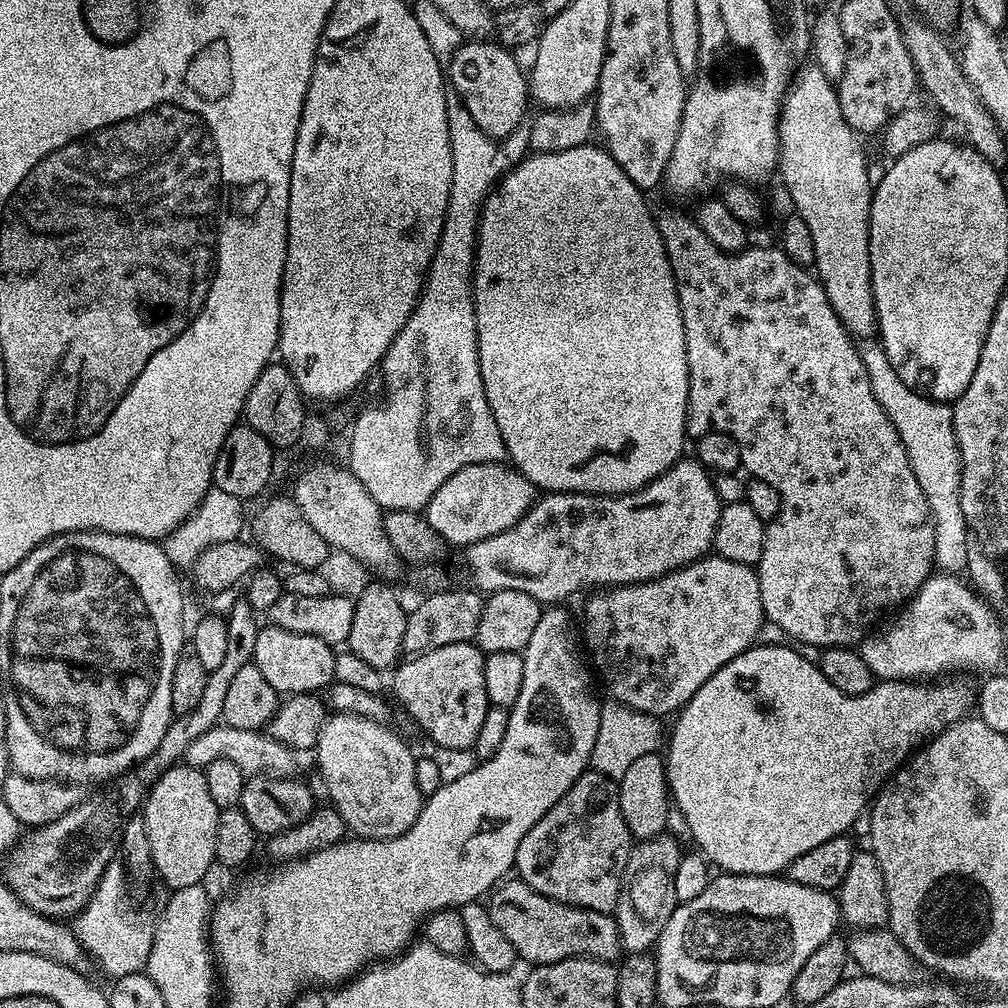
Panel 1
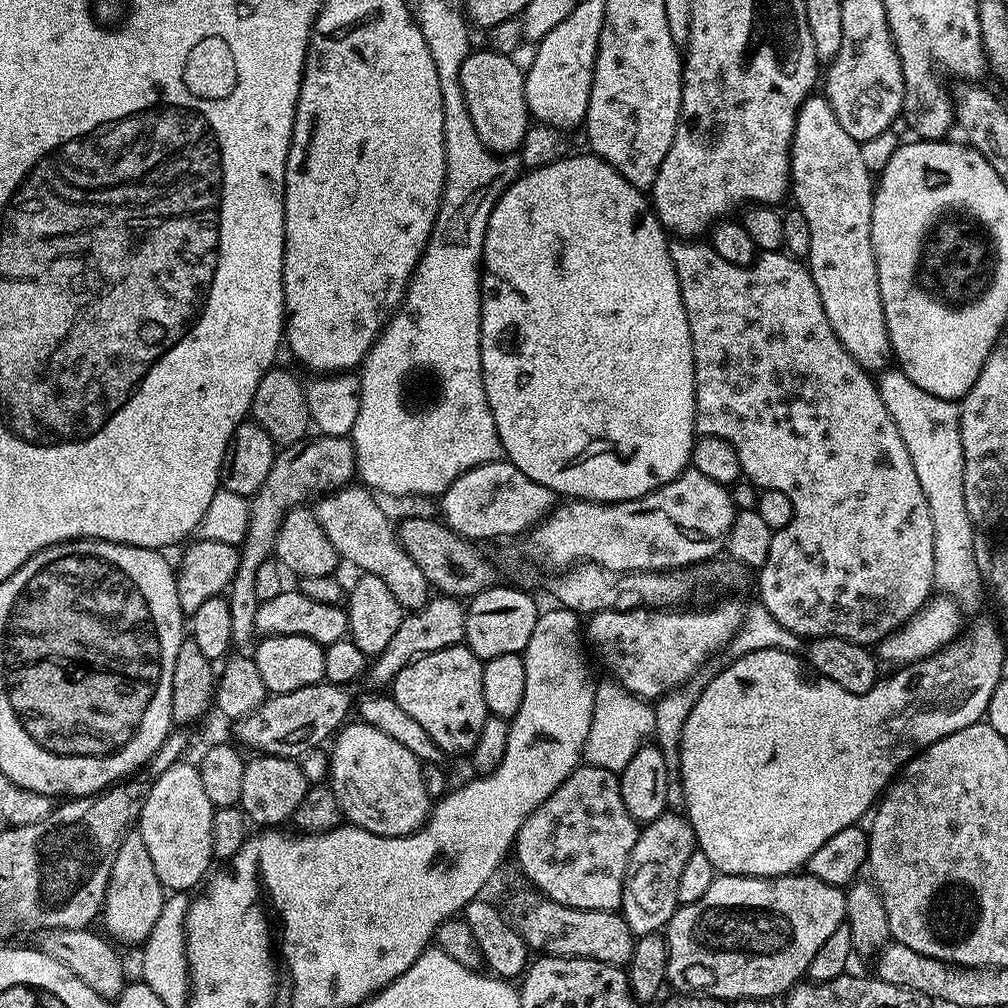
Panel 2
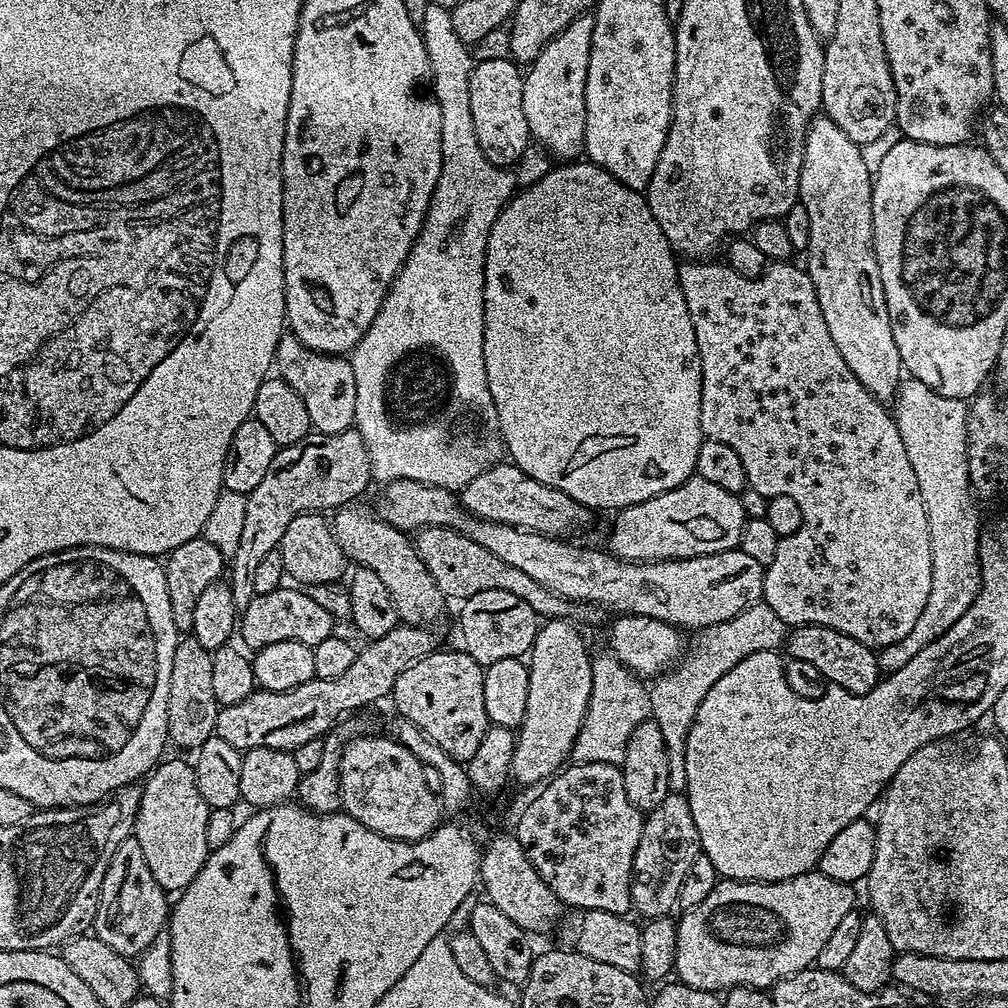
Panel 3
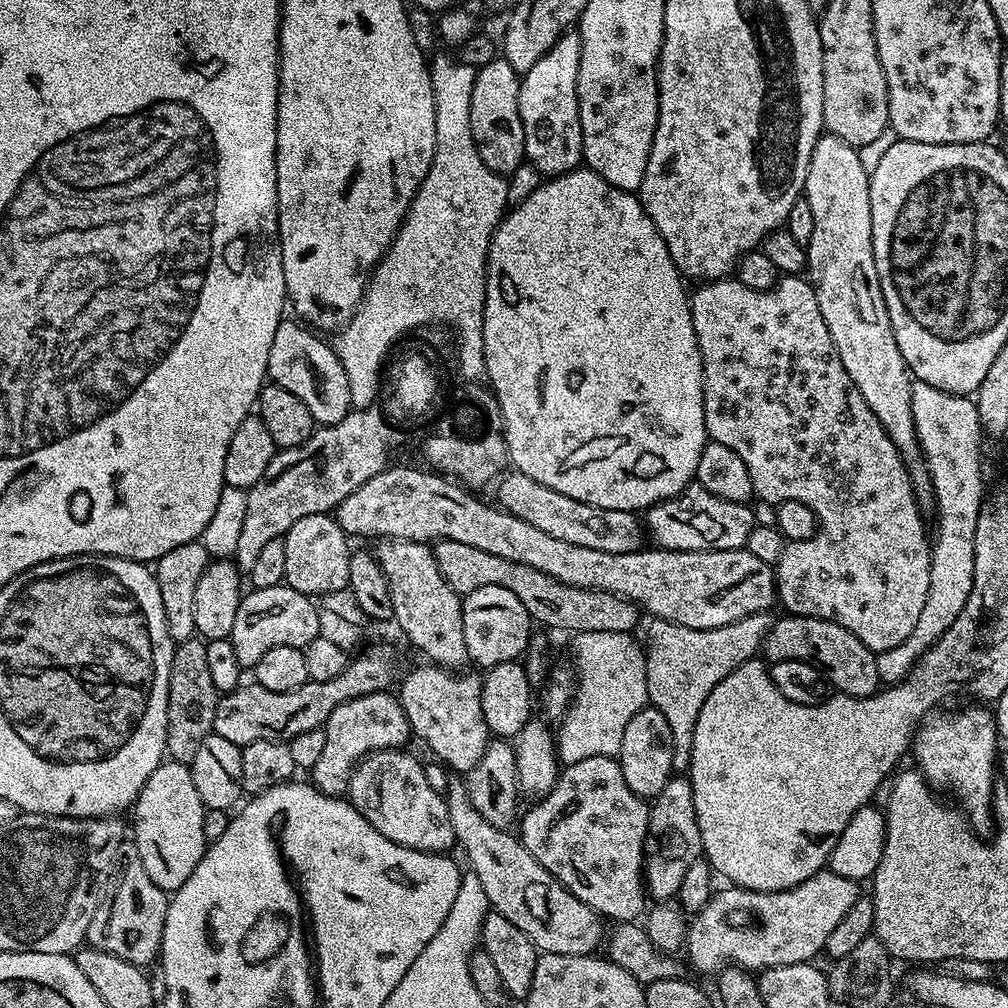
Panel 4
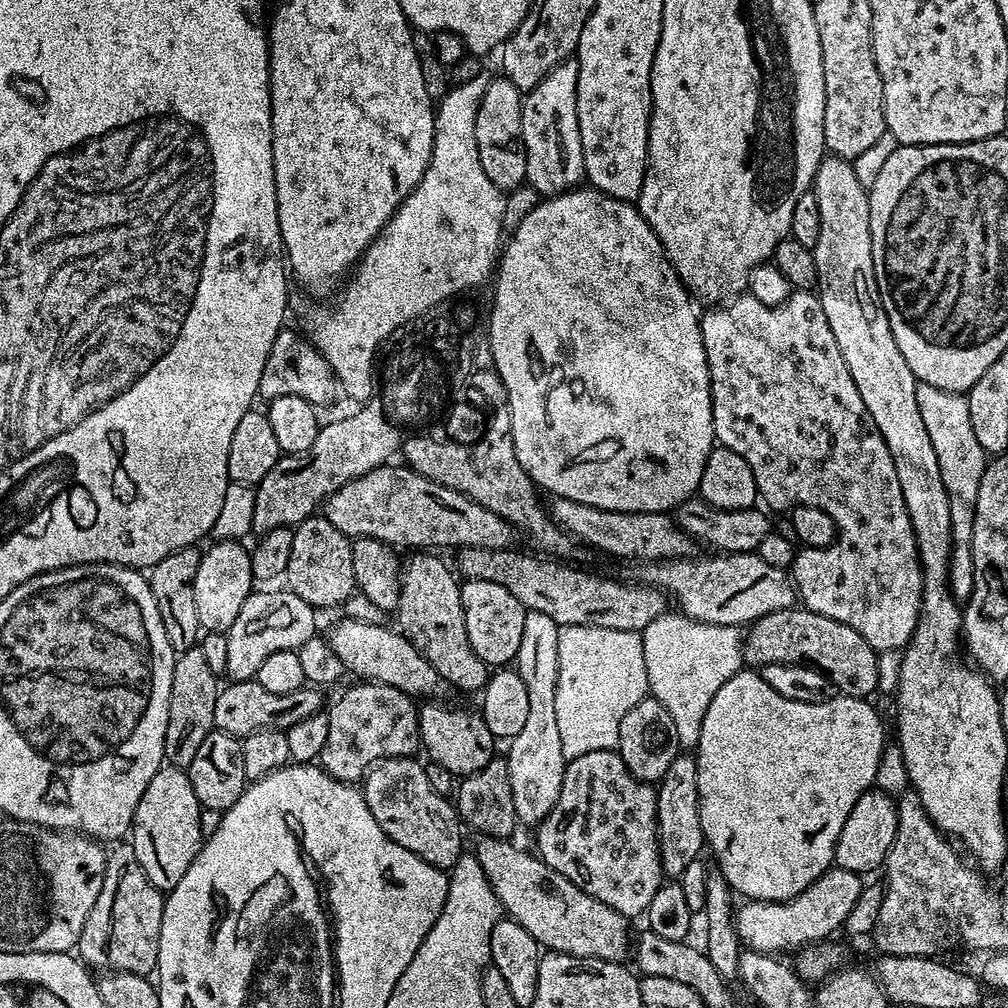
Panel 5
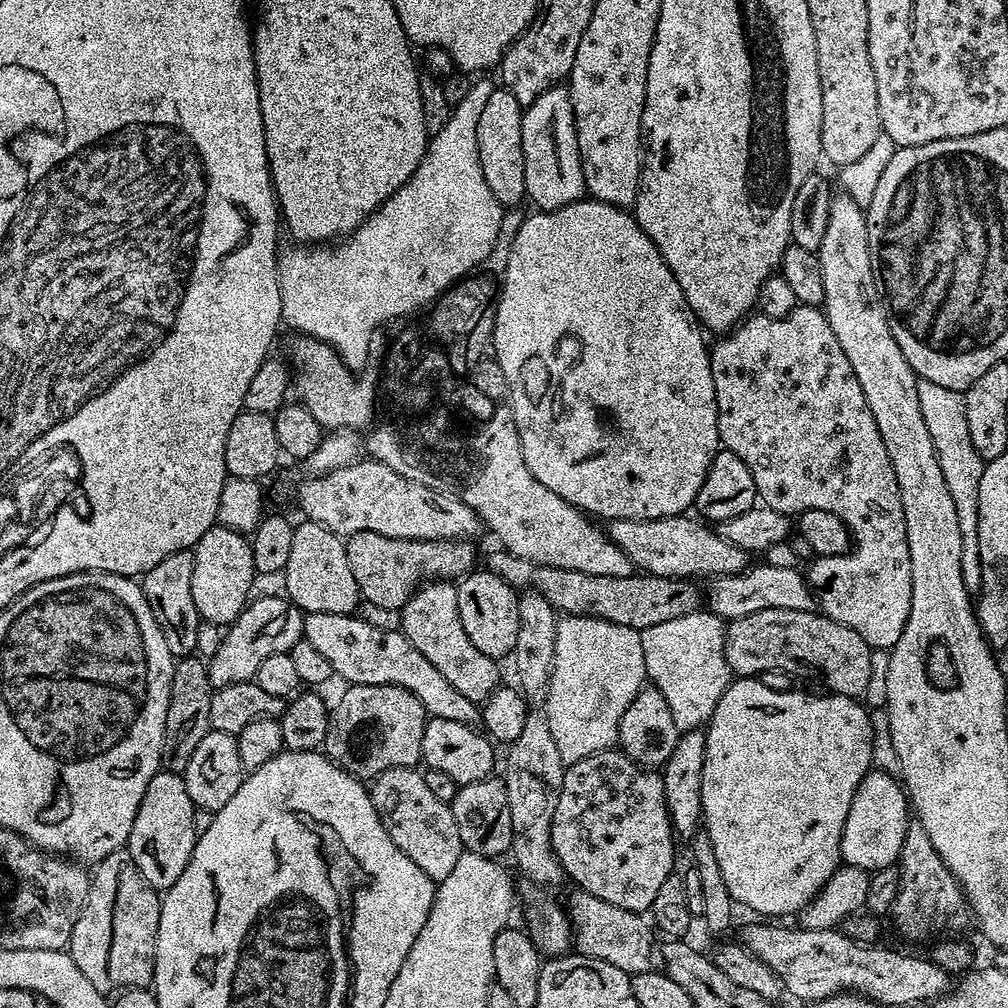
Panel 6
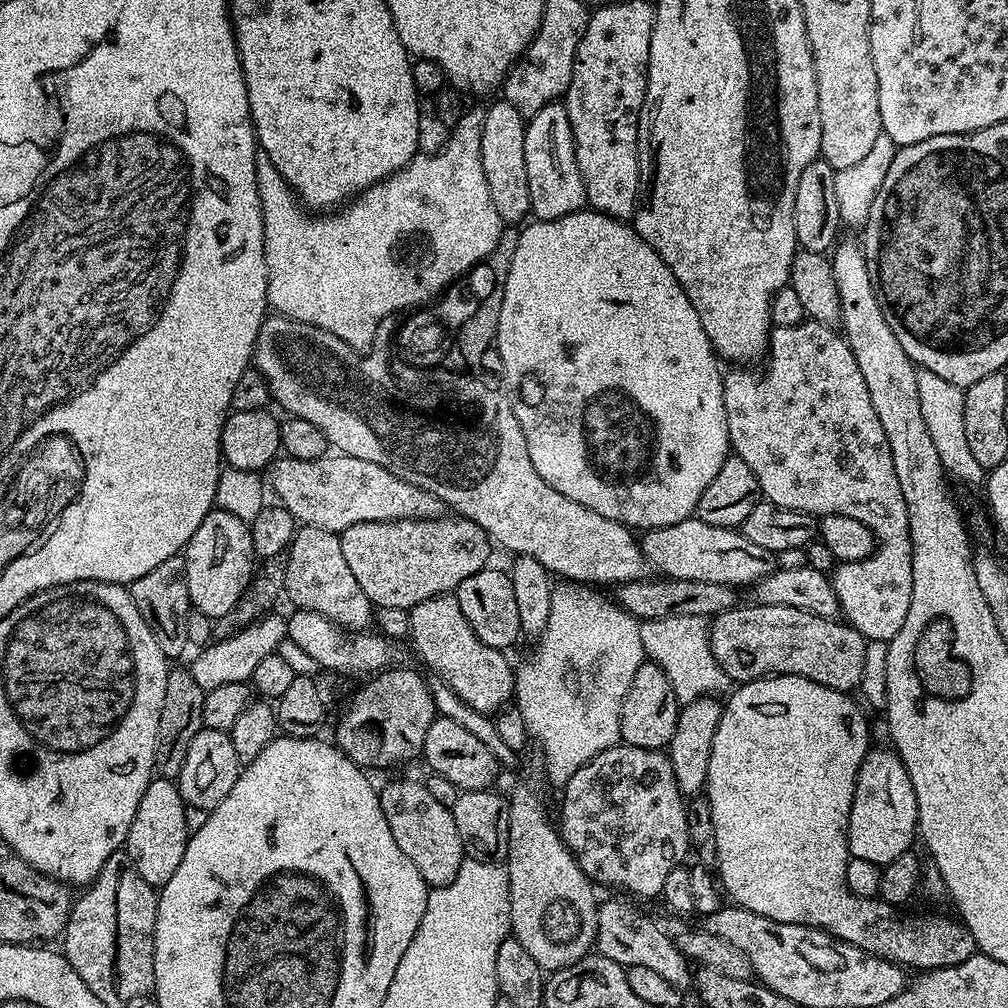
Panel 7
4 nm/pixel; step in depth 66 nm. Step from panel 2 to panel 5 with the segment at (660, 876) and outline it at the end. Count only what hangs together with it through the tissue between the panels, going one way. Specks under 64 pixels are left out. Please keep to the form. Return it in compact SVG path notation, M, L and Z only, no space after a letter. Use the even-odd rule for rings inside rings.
M681 754L674 758L674 762L670 762L670 770L666 770L664 777L658 782L656 788L656 831L660 837L660 865L664 871L665 877L679 878L682 870L686 870L686 866L690 866L690 862L694 862L701 855L700 851L705 851L704 831L702 830L702 822L700 821L700 803L698 802L698 766L696 765L695 755Z

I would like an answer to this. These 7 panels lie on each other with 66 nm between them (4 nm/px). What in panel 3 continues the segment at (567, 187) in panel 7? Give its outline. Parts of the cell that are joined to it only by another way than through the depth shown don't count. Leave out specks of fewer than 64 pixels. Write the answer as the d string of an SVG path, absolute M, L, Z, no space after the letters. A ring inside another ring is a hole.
M578 16L566 26L566 30L550 41L524 72L522 90L522 111L526 113L526 122L531 139L541 148L545 148L553 158L560 162L572 162L581 155L586 130L586 66L590 66L590 38L594 32L592 16Z

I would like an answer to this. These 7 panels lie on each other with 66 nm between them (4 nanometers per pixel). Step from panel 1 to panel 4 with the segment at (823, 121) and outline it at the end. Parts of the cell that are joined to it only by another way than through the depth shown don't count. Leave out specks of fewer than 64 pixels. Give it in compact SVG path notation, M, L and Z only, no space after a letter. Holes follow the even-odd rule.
M821 135L810 158L802 197L810 202L810 211L814 213L814 234L810 234L810 242L806 246L806 272L814 281L818 310L822 310L822 318L826 318L826 330L830 330L830 338L834 338L834 346L838 350L838 358L842 358L842 366L846 366L846 374L854 378L858 394L866 398L866 406L874 410L874 418L878 418L886 434L890 434L902 462L908 467L916 501L921 509L928 510L933 507L934 501L930 474L916 437L914 410L910 402L914 380L907 362L902 358L902 350L898 350L898 342L890 326L890 314L882 298L878 270L874 266L869 175L862 166L857 149L837 136Z

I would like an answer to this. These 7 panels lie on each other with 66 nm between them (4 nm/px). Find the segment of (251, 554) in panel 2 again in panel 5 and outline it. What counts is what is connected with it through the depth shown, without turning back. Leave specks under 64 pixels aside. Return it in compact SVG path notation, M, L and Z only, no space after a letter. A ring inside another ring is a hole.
M376 402L338 420L323 423L310 450L302 455L282 456L269 474L255 485L253 531L261 536L272 529L292 528L307 520L346 482L389 463L389 459L399 453L403 441L399 433L384 424Z

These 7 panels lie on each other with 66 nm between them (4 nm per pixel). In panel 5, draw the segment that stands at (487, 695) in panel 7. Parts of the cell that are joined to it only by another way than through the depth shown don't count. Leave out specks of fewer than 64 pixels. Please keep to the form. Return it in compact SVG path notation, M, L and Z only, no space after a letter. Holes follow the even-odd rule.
M420 550L409 556L412 557L409 560L405 559L402 564L400 597L394 613L398 630L424 655L426 662L430 662L430 666L438 670L441 681L448 683L449 680L454 687L461 688L464 692L472 692L475 688L476 691L483 689L488 682L490 668L482 662L482 658L478 658L478 654L474 654L474 646L470 646L470 638L466 638L466 618L462 614L462 598L460 597L461 581L454 575L453 569L449 565L448 569L436 557L439 555L431 551Z

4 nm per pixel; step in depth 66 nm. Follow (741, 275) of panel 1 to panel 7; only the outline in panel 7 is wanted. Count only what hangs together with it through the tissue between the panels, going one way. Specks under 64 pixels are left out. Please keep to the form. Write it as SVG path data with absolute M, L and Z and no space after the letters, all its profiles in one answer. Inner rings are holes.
M804 319L794 326L773 327L766 349L768 369L765 372L751 372L751 367L736 366L733 372L725 371L724 405L726 406L726 430L731 451L754 470L754 478L758 478L760 495L769 504L777 504L786 510L810 512L813 517L829 516L830 514L846 514L846 518L858 518L862 526L872 531L876 539L876 550L862 562L864 572L860 570L836 570L831 573L832 589L840 603L843 619L851 624L854 630L863 634L865 640L887 642L902 630L902 622L906 622L906 614L910 614L910 594L914 590L912 577L912 539L910 538L910 518L906 514L906 498L902 498L902 486L898 486L898 474L894 474L894 458L890 458L890 442L886 438L886 430L882 430L882 422L878 422L878 413L874 411L874 402L870 402L870 390L866 390L866 378L862 378L862 370L858 370L858 358L850 350L848 341L833 325L823 324L817 320Z

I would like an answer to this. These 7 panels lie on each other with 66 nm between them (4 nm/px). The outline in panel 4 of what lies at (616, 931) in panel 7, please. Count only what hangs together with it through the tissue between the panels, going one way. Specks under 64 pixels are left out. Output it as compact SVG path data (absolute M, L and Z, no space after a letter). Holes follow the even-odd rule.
M449 775L446 799L456 844L468 851L467 867L482 881L488 903L495 912L514 922L514 926L518 926L541 953L590 956L597 951L599 944L601 947L605 943L606 927L600 913L562 886L562 882L558 882L558 878L554 878L554 874L550 874L550 870L526 850L519 835L506 828L490 826L490 822L474 810L459 775Z

